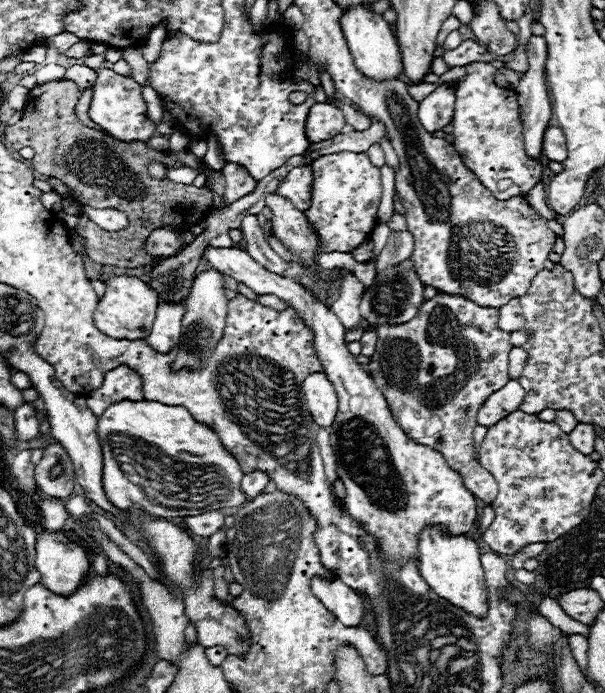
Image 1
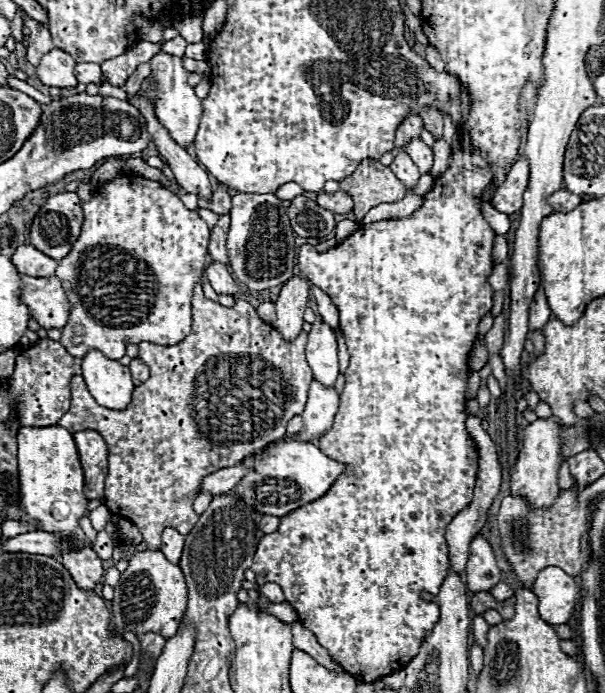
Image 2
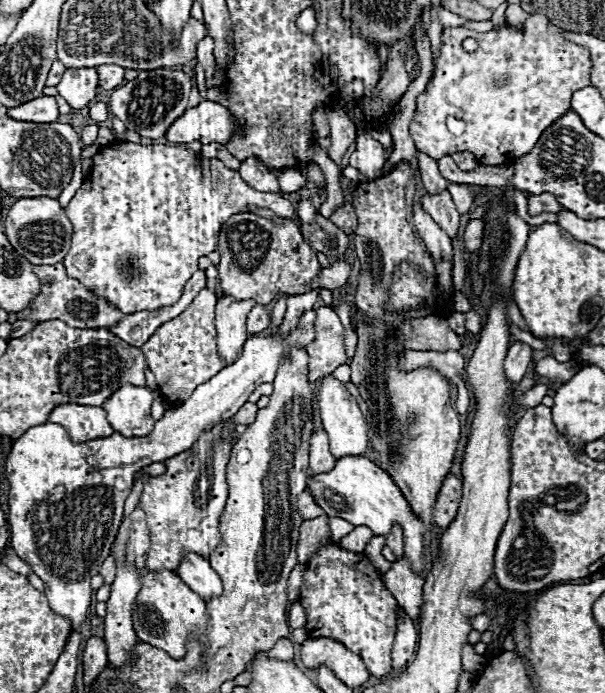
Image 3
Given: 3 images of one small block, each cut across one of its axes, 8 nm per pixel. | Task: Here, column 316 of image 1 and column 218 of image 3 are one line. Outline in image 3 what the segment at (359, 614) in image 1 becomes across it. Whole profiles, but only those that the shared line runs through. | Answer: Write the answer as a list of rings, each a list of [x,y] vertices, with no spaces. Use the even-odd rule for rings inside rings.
[[[188,554],[180,568],[178,568],[178,576],[190,586],[190,590],[194,590],[202,600],[212,600],[222,596],[222,580],[218,578],[218,574],[212,570],[210,562],[198,554]]]

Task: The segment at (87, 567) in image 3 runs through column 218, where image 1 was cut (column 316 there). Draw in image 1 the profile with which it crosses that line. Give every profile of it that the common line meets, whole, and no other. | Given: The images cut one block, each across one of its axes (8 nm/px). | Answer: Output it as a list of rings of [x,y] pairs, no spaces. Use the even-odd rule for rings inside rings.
[[[312,372],[304,378],[302,384],[304,400],[308,406],[308,412],[312,414],[314,422],[322,428],[332,426],[336,410],[338,410],[338,398],[332,382],[326,378],[324,372]]]

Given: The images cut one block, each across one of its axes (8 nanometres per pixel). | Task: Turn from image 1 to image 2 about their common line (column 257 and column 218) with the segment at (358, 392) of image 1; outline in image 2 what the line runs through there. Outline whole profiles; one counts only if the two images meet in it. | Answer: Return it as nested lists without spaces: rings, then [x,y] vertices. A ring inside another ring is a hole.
[[[210,262],[206,266],[206,280],[212,284],[212,288],[218,294],[230,294],[230,296],[234,296],[236,292],[240,292],[240,284],[234,282],[234,278],[228,272],[228,266],[226,264]]]

